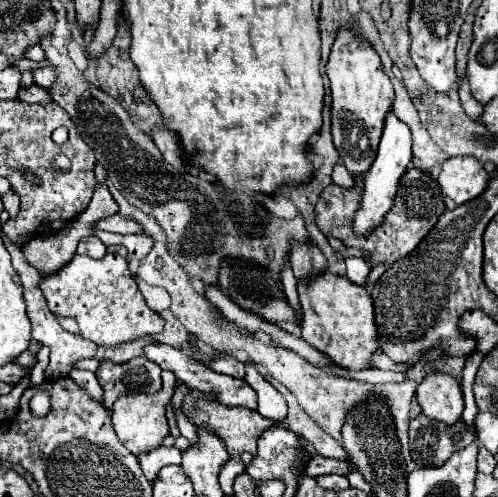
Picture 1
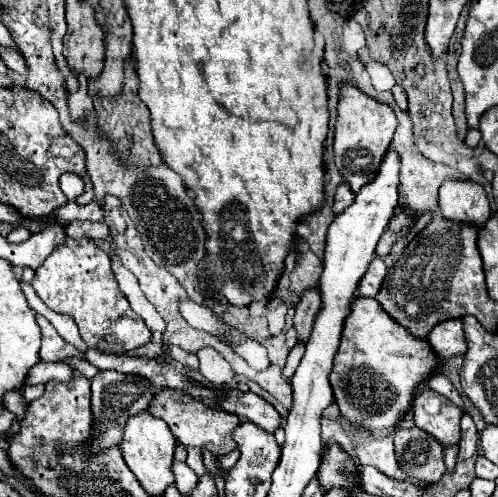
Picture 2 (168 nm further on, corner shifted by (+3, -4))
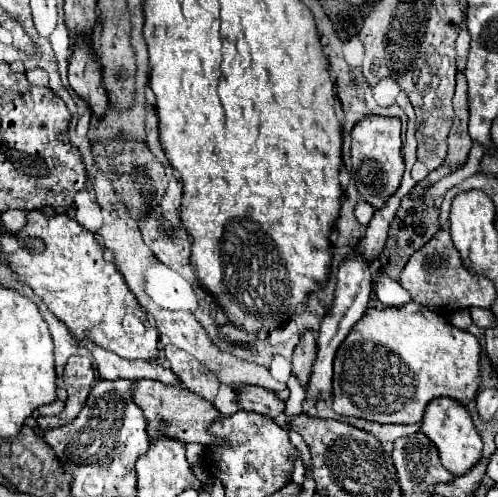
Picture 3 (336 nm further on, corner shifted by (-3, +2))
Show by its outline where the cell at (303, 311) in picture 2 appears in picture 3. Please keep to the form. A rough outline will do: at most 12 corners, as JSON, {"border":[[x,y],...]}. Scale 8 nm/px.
{"border":[[302,336],[292,356],[292,374],[308,386],[314,360],[316,336]]}

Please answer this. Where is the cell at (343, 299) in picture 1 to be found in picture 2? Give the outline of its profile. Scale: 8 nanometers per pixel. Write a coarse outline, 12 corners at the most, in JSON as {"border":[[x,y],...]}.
{"border":[[374,298],[344,320],[340,414],[394,426],[438,360]]}

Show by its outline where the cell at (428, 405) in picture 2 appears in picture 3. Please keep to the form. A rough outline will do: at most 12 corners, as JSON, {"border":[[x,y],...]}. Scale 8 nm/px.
{"border":[[446,398],[430,402],[422,432],[442,466],[468,474],[482,438],[468,410]]}

